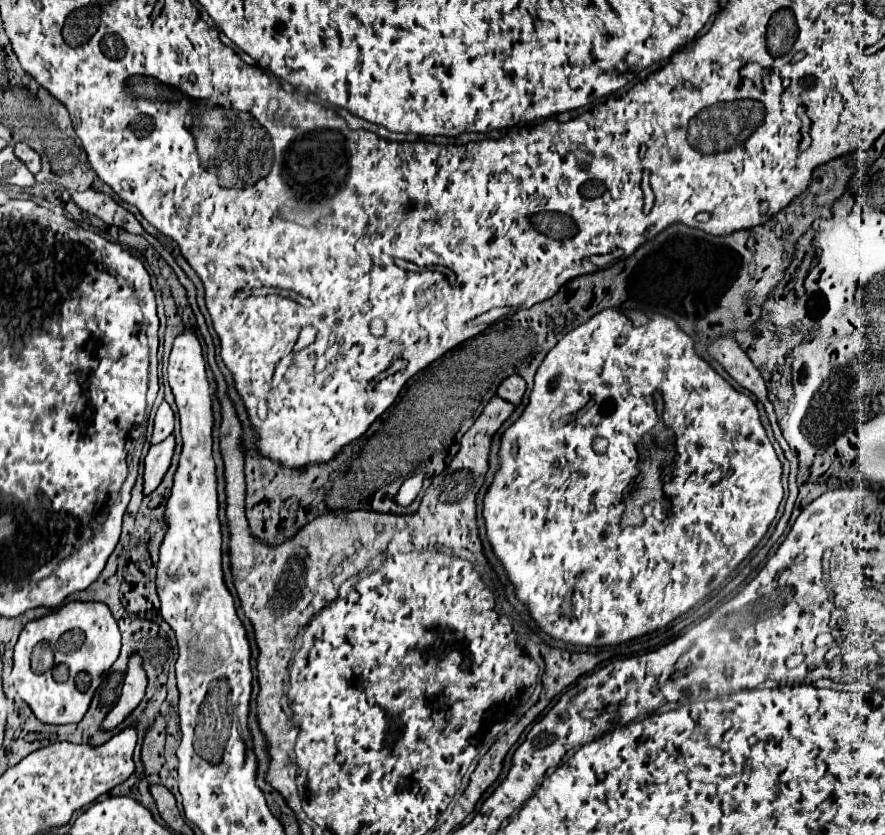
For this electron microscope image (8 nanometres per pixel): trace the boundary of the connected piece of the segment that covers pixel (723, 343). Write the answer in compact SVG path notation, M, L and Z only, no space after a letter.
M718 337L716 341L712 341L708 345L708 353L710 353L712 359L716 359L728 371L728 375L732 375L742 387L746 387L748 391L752 391L760 399L760 403L764 405L764 409L768 413L768 419L770 419L770 423L774 427L774 437L780 439L782 433L780 433L778 423L776 423L774 407L768 401L766 385L764 385L758 369L752 365L750 357L736 343L736 339L732 339L732 337Z

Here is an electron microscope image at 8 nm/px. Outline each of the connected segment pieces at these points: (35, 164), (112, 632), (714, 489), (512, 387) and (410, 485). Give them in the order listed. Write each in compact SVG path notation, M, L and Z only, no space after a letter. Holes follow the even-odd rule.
M16 143L16 145L14 145L14 153L18 155L18 159L22 159L22 161L26 163L26 167L30 167L30 171L32 171L34 175L40 171L40 167L42 167L40 155L38 155L32 147L28 147L26 143Z
M70 601L54 613L26 623L14 647L12 679L18 689L18 695L30 705L30 709L42 723L78 723L84 717L96 687L102 683L102 675L118 659L118 651L120 629L110 607L106 607L106 603L100 601ZM40 639L52 643L56 661L68 665L70 679L66 683L56 683L52 679L52 671L46 671L42 675L30 671L30 653Z
M618 308L604 309L600 313L590 318L586 323L567 333L557 344L552 347L546 355L542 365L536 371L534 377L534 389L530 393L530 403L526 405L524 413L504 431L500 439L500 467L494 475L492 485L488 487L484 495L484 523L486 523L486 537L492 545L494 555L500 559L508 579L512 581L516 589L516 597L520 603L528 607L530 617L538 623L542 631L546 631L552 639L570 643L570 645L582 645L582 647L606 647L606 645L618 645L636 637L642 637L646 633L652 633L656 629L666 627L670 621L676 617L684 615L690 607L694 607L698 601L702 601L710 591L714 591L746 557L748 553L762 541L766 535L770 523L774 521L778 513L778 505L783 500L784 493L780 477L782 477L782 463L776 457L776 451L772 443L766 437L766 431L760 423L758 409L754 401L738 393L726 379L722 379L702 357L696 355L692 339L676 327L676 321L658 313L645 314L638 311L638 326L632 320L636 310L628 311ZM654 389L662 391L664 397L664 423L674 429L676 433L676 463L674 469L668 469L668 475L664 479L664 493L670 497L670 513L664 515L660 503L650 503L644 507L646 511L646 523L642 527L634 527L632 533L622 533L620 529L620 517L624 513L624 505L620 505L620 499L626 495L628 487L638 483L642 475L636 469L636 445L640 437L646 433L644 429L652 427L650 415L656 411L656 401L654 401ZM594 437L606 437L608 439L608 449L604 455L594 453L592 449L592 439Z
M512 375L512 377L506 377L506 379L500 383L500 387L498 387L496 393L498 393L500 397L508 399L510 403L518 405L520 399L522 399L522 395L524 395L524 391L526 391L524 379L522 379L520 375Z
M414 475L414 477L406 479L406 481L402 483L398 495L396 495L396 501L398 501L400 505L410 505L410 503L414 501L414 497L418 495L420 487L422 487L422 479L424 479L424 475Z

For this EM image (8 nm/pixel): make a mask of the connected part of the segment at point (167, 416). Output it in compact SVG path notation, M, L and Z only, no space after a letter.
M162 401L162 405L156 411L156 417L154 417L152 445L154 443L160 443L162 439L166 439L166 435L170 435L174 431L174 423L176 423L176 417L174 417L172 407L166 401Z

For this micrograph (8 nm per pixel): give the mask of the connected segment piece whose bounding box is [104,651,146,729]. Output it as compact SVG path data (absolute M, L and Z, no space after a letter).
M134 651L128 657L128 669L126 669L126 677L124 677L124 685L122 685L122 695L118 699L118 703L114 705L114 709L108 713L106 721L104 721L104 729L114 729L116 725L120 725L124 721L124 717L140 703L140 699L144 697L144 689L146 689L146 671L142 667L144 659Z

